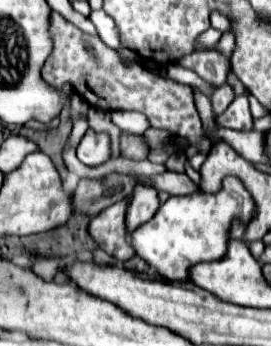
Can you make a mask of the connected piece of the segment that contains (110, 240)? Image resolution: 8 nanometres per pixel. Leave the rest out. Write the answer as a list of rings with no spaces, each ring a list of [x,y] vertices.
[[[118,201],[116,205],[110,205],[100,215],[96,215],[90,221],[88,233],[90,237],[104,249],[108,255],[112,255],[116,261],[126,261],[134,255],[132,245],[128,245],[126,237],[126,225],[124,225],[124,205],[128,201]]]

